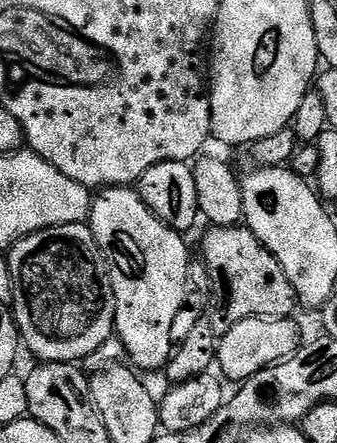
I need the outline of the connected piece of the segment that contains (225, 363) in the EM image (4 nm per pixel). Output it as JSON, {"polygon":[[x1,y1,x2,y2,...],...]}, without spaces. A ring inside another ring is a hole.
{"polygon":[[293,317,249,318,240,320,240,324,232,324,228,332,218,338,216,366,221,377,227,383,241,384,264,372,269,366,275,366,278,362,291,358,304,344,302,330,294,321]]}

